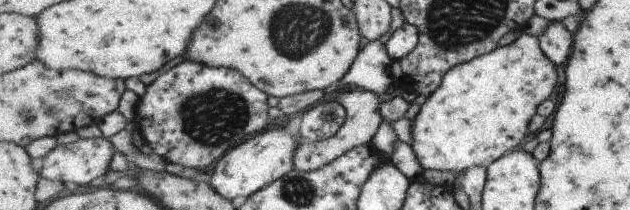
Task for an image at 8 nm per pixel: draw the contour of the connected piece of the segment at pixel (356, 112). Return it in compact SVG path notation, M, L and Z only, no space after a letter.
M356 88L345 90L345 94L339 96L337 101L348 111L348 118L340 132L325 141L302 141L296 151L294 158L294 169L309 173L320 170L336 161L337 158L349 153L352 149L357 149L363 145L371 145L376 138L377 132L384 125L384 116L380 114L380 103L377 94L372 91L365 91Z

